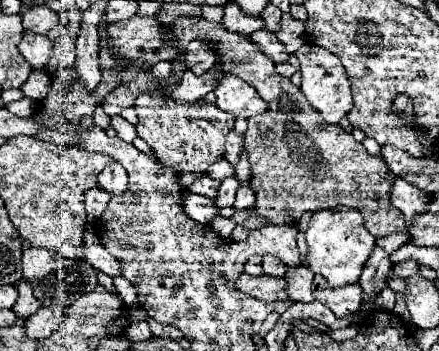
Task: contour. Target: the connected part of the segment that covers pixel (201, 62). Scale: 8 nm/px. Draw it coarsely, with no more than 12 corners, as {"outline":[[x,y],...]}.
{"outline":[[193,40],[185,50],[185,64],[195,74],[217,62],[213,48]]}

